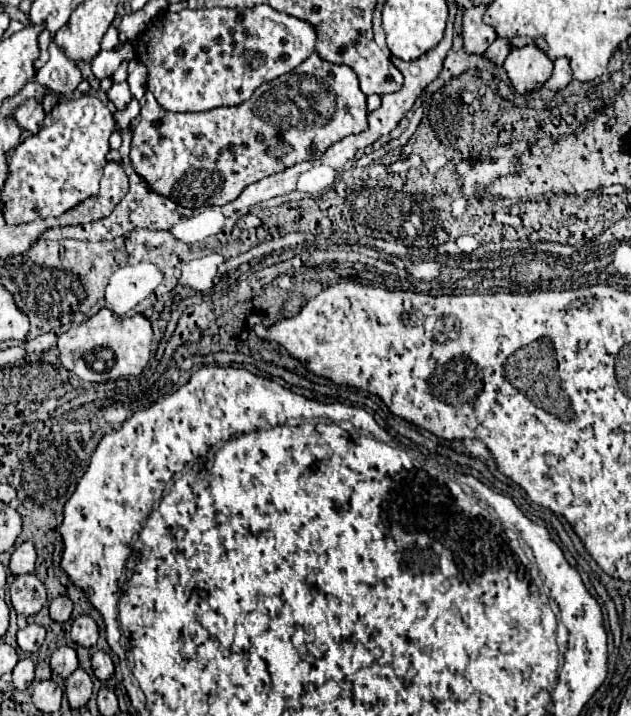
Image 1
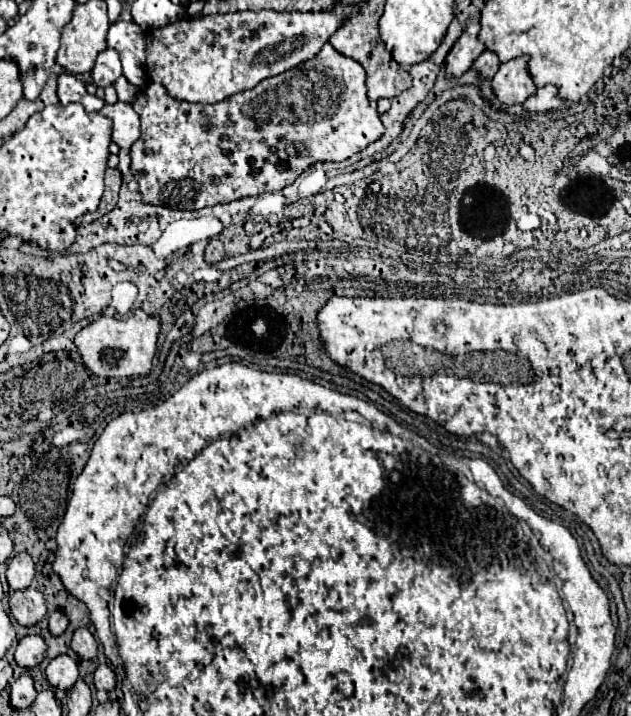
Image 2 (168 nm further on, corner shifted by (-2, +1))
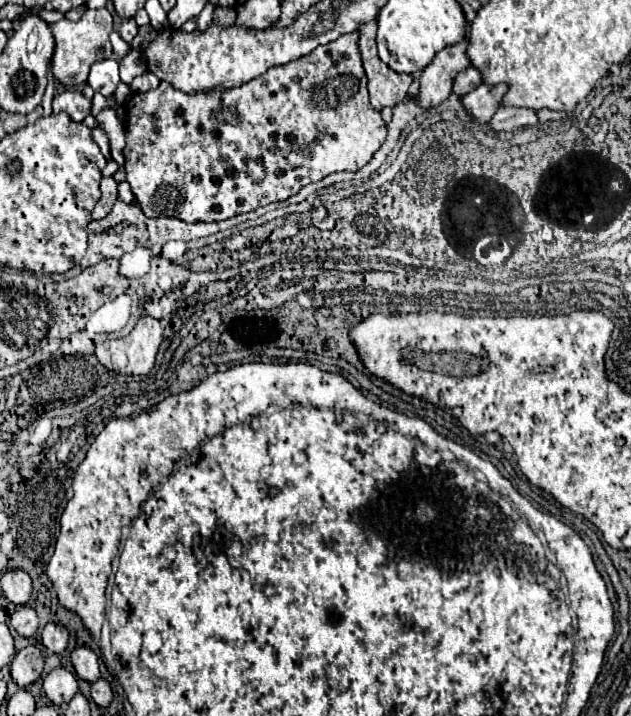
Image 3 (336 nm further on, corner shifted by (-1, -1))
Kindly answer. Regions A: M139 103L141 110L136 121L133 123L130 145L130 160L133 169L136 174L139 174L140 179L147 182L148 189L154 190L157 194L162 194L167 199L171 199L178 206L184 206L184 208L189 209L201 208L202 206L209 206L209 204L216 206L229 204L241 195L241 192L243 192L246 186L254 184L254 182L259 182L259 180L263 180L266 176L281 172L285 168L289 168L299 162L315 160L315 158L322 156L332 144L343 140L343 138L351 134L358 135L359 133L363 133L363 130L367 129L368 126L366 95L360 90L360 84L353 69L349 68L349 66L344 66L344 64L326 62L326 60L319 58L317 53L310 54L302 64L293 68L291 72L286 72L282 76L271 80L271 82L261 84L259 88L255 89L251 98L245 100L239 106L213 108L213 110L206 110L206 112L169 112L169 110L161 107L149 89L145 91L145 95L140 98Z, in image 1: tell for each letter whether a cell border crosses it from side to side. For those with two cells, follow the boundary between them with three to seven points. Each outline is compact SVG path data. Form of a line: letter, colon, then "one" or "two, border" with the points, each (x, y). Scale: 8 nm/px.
A: one

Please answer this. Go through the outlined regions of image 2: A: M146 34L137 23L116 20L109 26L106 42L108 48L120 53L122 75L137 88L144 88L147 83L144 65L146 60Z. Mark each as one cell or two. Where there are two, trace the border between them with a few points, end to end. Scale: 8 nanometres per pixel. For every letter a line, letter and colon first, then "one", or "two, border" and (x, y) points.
A: one

